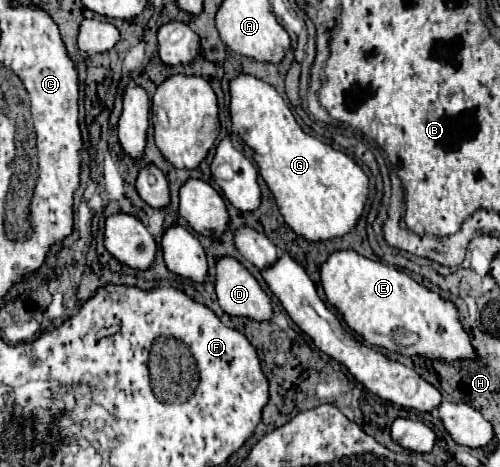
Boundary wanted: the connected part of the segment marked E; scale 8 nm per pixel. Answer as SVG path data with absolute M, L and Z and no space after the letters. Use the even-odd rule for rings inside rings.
M338 251L322 265L320 277L328 301L344 315L348 327L362 335L366 343L388 351L400 351L402 355L420 355L444 363L454 363L458 359L478 361L478 353L460 323L456 305L450 299L440 297L440 293L416 283L400 269L366 259L356 251ZM396 327L406 327L408 331L418 333L420 341L412 347L396 349L392 339Z

